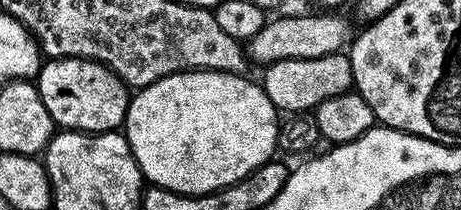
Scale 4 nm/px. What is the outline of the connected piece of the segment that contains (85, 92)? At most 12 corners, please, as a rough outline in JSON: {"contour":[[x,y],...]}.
{"contour":[[81,58],[48,60],[36,85],[63,131],[115,133],[131,91]]}

